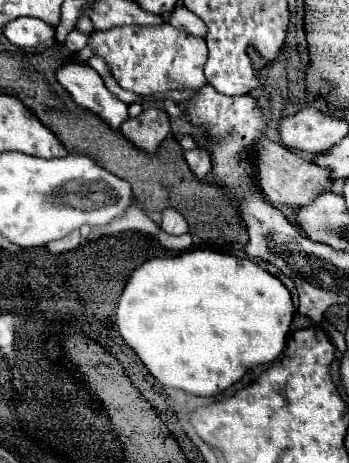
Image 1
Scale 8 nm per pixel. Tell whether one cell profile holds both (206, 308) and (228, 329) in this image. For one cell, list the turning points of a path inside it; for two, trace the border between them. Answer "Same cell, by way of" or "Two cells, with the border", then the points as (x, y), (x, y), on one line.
Same cell, by way of (219, 316)

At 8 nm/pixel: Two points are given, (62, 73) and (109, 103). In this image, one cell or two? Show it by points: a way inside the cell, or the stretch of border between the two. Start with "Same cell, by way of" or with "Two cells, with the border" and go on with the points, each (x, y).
Same cell, by way of (88, 84), (104, 93)

